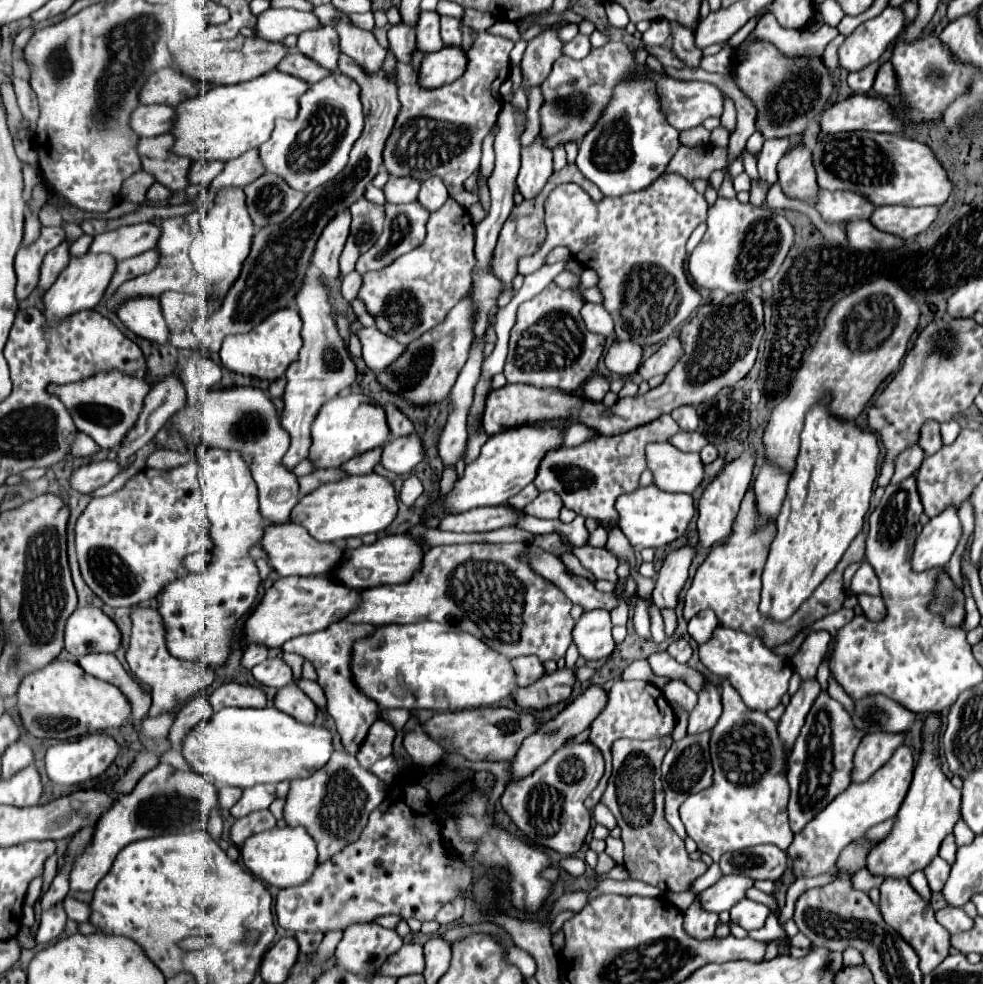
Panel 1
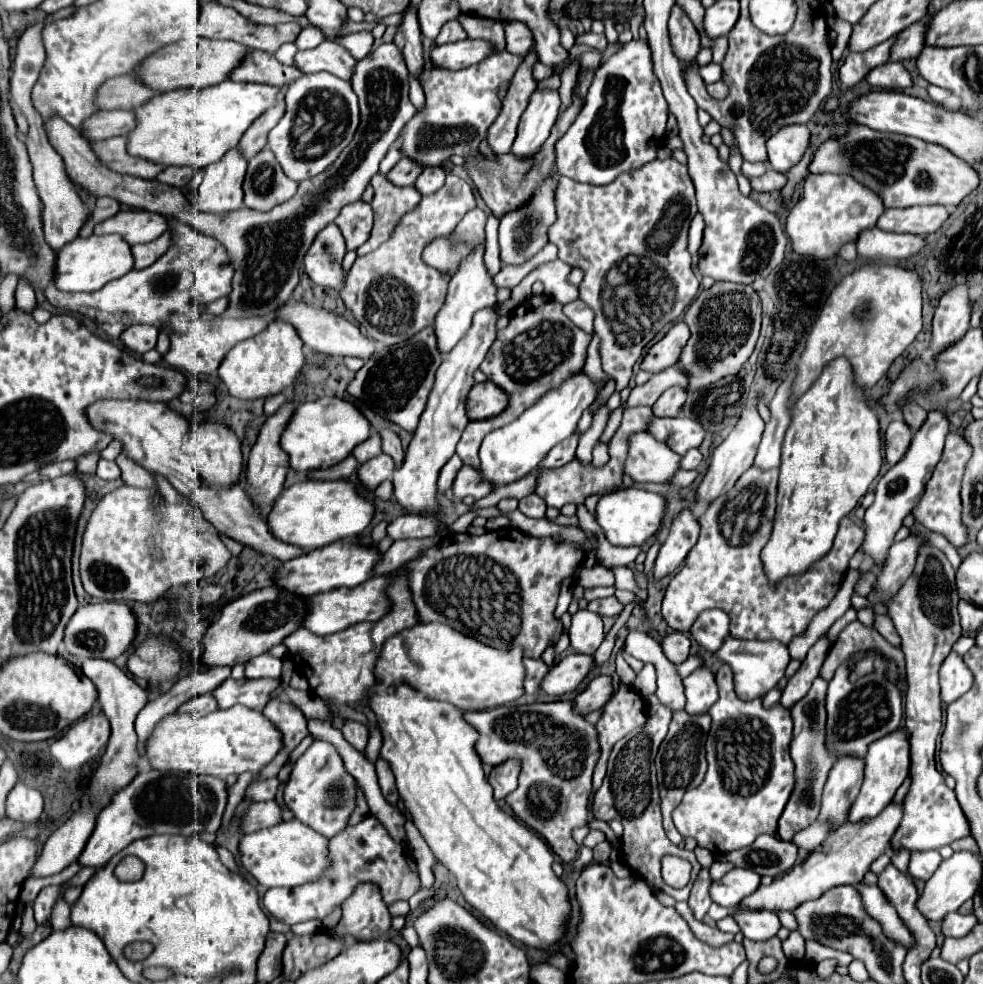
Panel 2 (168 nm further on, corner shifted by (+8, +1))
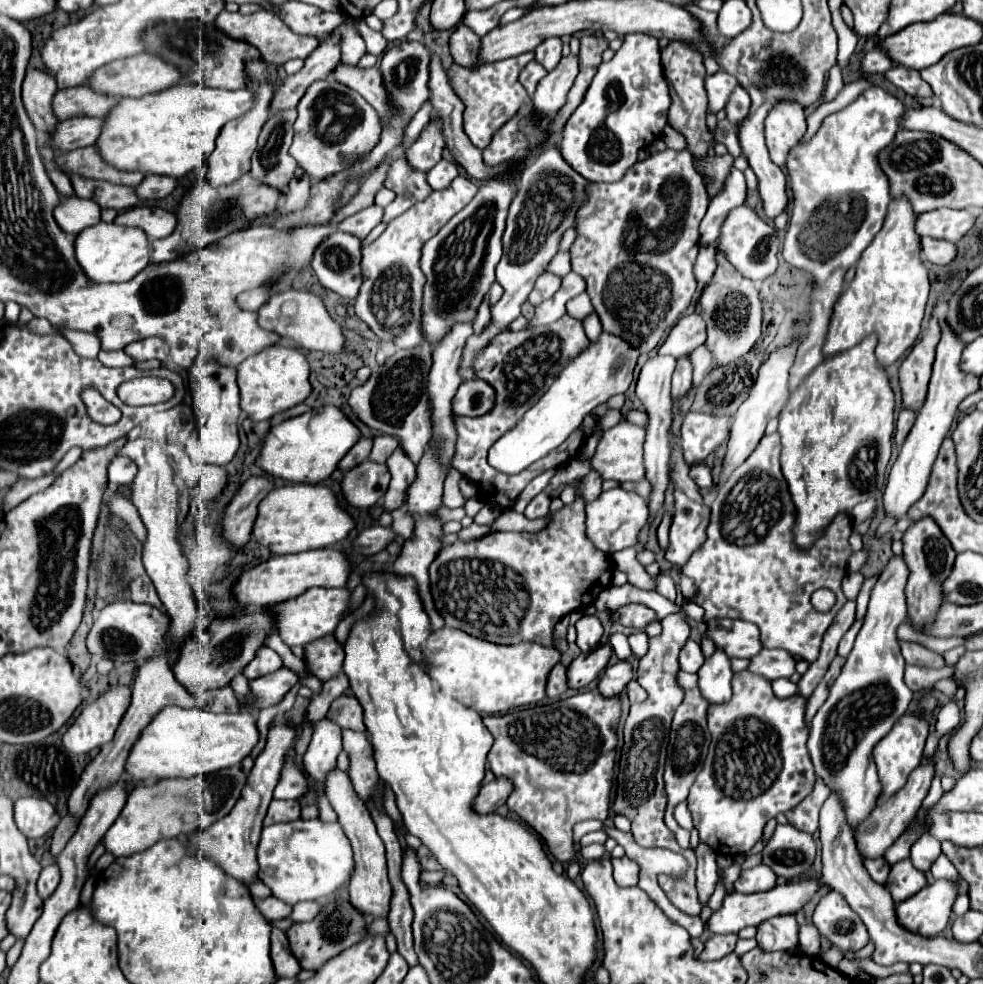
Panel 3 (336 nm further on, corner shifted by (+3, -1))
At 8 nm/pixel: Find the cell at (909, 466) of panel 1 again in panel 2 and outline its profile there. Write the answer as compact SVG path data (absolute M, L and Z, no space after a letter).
M894 420L894 422L890 422L890 426L884 434L884 440L886 440L886 448L884 448L886 450L886 462L890 466L894 466L908 452L910 440L912 440L912 430L902 420Z

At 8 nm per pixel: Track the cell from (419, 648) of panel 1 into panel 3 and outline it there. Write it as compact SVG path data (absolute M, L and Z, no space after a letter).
M447 626L435 630L422 650L425 662L421 666L427 668L439 688L479 714L506 714L541 702L547 696L545 682L549 670L561 660L559 650L553 646L545 648L531 642L501 646Z

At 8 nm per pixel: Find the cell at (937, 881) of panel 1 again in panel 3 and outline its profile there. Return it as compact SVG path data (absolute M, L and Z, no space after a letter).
M925 832L913 846L911 846L911 862L915 868L927 872L931 864L937 860L941 854L941 844L937 838L933 838L929 832Z

